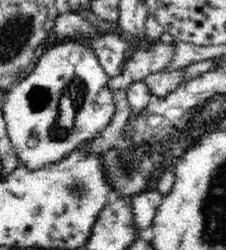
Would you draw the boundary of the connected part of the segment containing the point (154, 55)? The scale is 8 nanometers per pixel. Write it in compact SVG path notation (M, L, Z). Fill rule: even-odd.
M158 41L149 50L138 50L129 61L126 61L125 71L108 79L107 88L113 93L116 89L126 88L134 81L144 81L144 77L152 73L161 72L161 69L174 59L176 51L175 41Z

